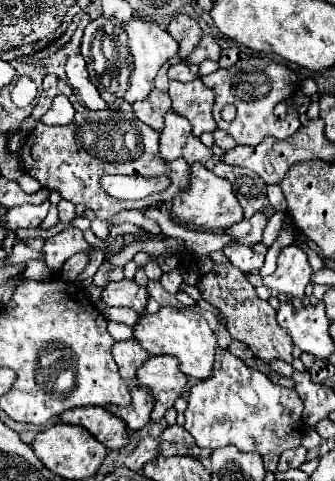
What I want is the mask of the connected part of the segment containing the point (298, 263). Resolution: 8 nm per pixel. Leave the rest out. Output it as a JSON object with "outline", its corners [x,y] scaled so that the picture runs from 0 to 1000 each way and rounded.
{"outline":[[[863,509],[845,514],[827,538],[827,563],[803,576],[785,576],[785,593],[815,609],[904,617],[916,588],[928,584],[928,555],[916,530],[899,514]]]}

